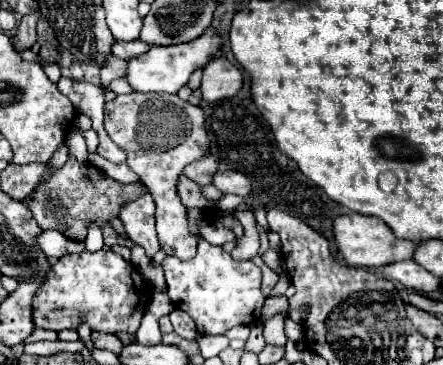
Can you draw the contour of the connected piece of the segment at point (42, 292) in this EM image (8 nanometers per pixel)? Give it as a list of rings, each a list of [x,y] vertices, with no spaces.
[[[85,250],[61,256],[51,266],[45,284],[37,288],[33,298],[33,322],[37,328],[49,328],[55,332],[63,328],[77,330],[87,322],[93,332],[135,334],[151,296],[153,286],[131,262],[111,250]]]

